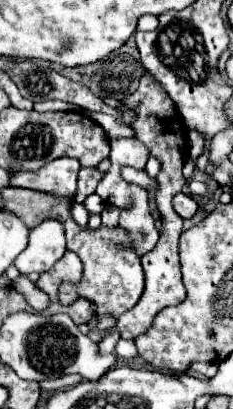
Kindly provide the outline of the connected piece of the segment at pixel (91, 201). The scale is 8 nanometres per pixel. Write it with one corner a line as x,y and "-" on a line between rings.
96,193
89,195
83,202
89,215
100,215
104,211
104,203
100,201
100,197
96,197

